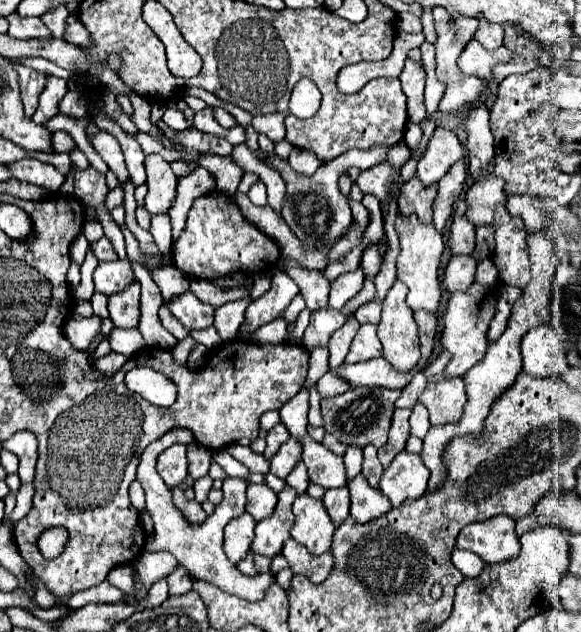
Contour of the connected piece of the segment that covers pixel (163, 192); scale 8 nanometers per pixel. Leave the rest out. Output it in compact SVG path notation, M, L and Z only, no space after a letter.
M150 154L144 158L146 174L148 174L148 194L146 194L146 210L150 214L168 212L174 202L176 176L168 162L164 162L158 154Z

